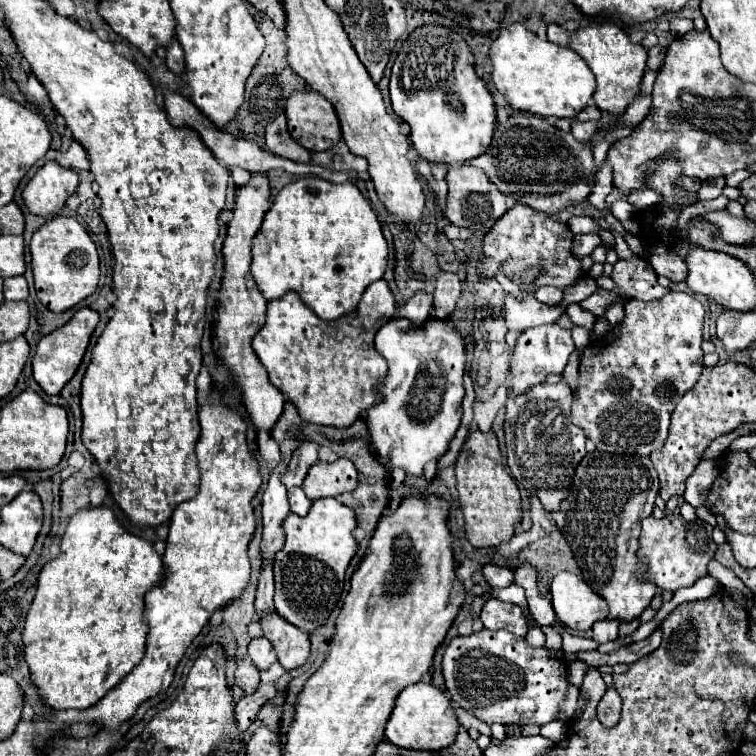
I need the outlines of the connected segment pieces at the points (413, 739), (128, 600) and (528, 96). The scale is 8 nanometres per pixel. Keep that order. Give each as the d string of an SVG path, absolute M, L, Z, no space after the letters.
M418 682L400 692L392 718L386 724L386 740L406 750L442 750L454 744L458 726L460 724L450 706L448 696L432 684Z
M110 508L78 510L62 538L62 554L44 564L22 630L24 660L40 700L52 710L86 710L142 660L146 652L144 594L160 580L162 558L144 538L128 534Z
M518 22L502 28L490 46L490 58L494 64L492 80L514 110L526 110L546 118L576 118L596 92L596 78L590 66L572 48L540 40Z

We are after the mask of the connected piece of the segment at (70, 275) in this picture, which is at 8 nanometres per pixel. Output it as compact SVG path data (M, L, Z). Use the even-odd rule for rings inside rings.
M54 216L46 224L42 224L32 236L30 254L36 294L48 310L66 312L96 292L100 280L98 248L78 220Z

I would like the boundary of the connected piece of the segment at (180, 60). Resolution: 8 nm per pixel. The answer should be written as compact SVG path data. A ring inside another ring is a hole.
M174 40L174 42L168 46L166 64L168 64L168 68L170 68L174 74L178 74L178 76L184 72L184 50L182 50L182 46L180 46L178 40Z

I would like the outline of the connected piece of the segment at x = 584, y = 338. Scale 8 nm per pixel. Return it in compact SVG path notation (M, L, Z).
M574 326L572 328L572 338L574 338L574 344L578 350L586 348L586 344L590 344L590 330L582 328L582 326Z

